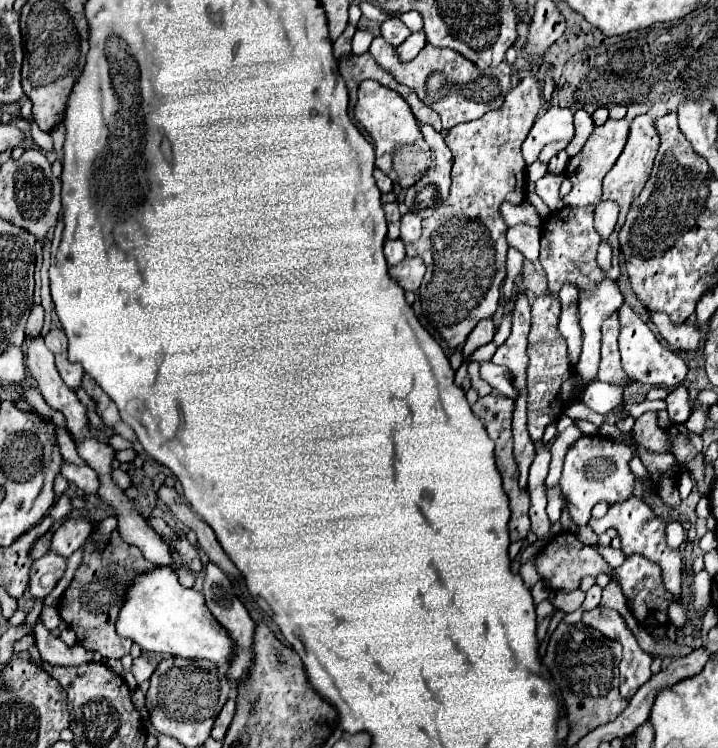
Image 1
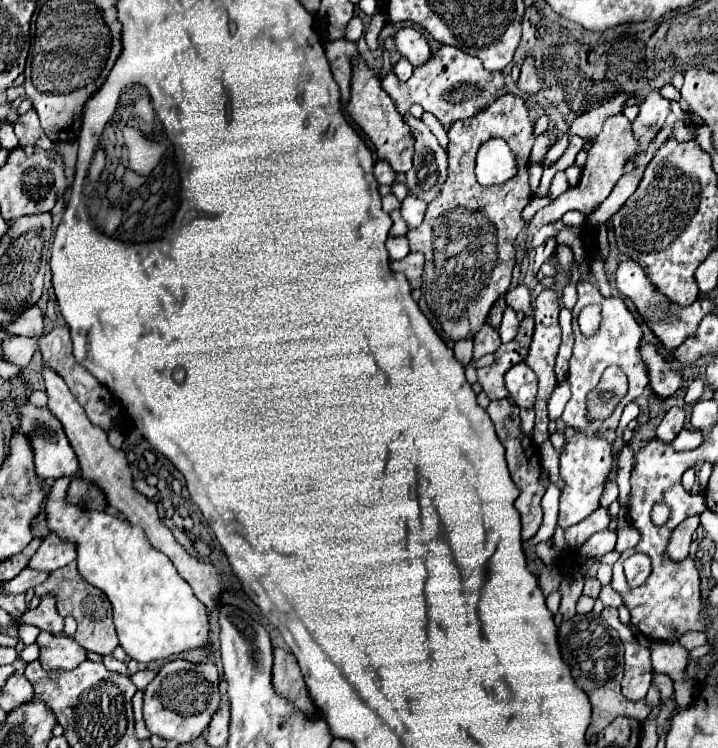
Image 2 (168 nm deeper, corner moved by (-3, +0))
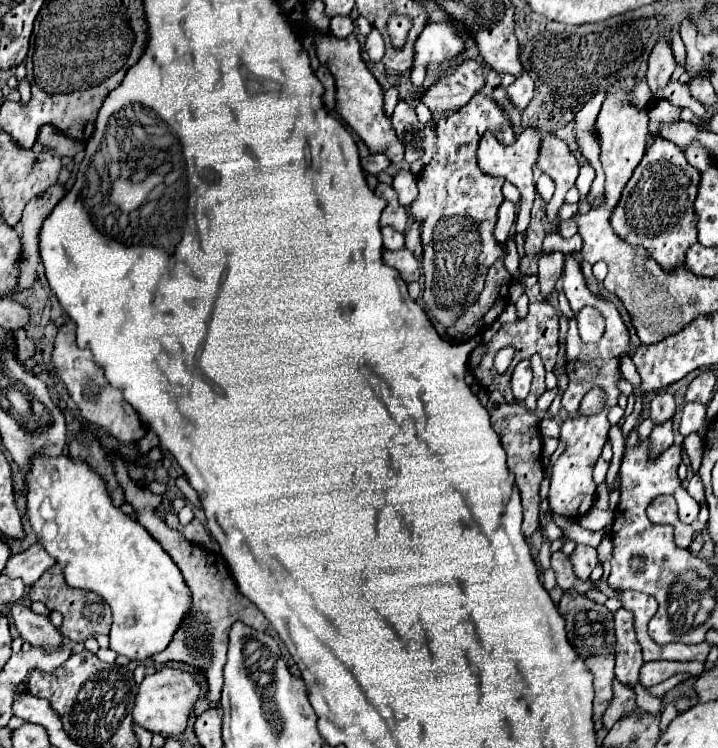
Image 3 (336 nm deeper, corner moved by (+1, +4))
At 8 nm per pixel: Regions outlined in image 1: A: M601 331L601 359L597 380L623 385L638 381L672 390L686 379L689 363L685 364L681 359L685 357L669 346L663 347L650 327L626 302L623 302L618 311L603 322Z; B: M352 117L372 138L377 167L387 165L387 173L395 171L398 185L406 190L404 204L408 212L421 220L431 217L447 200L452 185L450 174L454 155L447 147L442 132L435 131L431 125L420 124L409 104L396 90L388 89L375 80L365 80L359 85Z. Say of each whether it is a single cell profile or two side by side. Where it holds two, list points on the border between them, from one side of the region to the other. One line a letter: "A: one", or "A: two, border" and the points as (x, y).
A: two, border (617, 312), (619, 360), (622, 370), (631, 381)
B: two, border (420, 124), (419, 131), (428, 144), (431, 160), (427, 165), (426, 171), (406, 190)

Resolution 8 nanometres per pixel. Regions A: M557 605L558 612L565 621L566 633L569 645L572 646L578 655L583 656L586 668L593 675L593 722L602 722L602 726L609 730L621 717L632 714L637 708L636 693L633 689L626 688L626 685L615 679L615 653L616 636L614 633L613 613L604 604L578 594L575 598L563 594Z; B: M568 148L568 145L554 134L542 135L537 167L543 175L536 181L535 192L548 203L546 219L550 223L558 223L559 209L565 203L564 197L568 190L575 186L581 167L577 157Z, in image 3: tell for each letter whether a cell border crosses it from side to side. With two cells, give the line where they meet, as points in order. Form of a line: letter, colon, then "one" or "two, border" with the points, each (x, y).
A: two, border (614, 677), (612, 680), (612, 700), (605, 708), (601, 720)
B: two, border (543, 174), (548, 175), (554, 184), (553, 194), (547, 202)

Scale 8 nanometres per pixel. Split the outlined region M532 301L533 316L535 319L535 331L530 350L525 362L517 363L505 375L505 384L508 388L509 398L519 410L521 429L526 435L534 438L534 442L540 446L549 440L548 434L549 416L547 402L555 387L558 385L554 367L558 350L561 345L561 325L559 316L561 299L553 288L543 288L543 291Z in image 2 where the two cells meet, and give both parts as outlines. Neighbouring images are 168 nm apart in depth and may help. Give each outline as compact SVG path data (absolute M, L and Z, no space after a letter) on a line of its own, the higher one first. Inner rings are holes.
M543 288L543 291L537 296L538 297L532 301L535 331L525 363L538 377L538 395L536 395L535 399L535 424L531 437L533 437L534 442L540 446L540 444L550 438L550 435L548 434L549 416L547 402L553 393L552 391L554 391L554 388L558 385L554 367L556 357L558 356L558 350L561 345L561 325L559 323L559 316L562 303L560 297L558 297L553 288Z
M525 362L517 363L505 375L509 398L519 410L522 432L529 436L533 434L535 424L537 378L536 373Z

